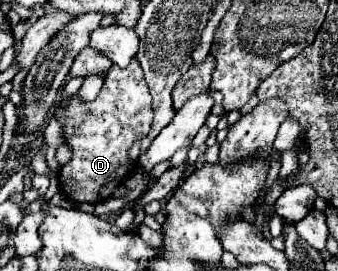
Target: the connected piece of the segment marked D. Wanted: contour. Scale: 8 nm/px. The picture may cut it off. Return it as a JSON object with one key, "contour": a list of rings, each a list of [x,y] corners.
{"contour":[[[133,59],[127,69],[113,65],[105,75],[105,83],[95,101],[81,103],[75,95],[69,101],[69,107],[55,111],[55,117],[61,121],[65,143],[73,151],[73,159],[59,171],[63,195],[75,203],[93,205],[109,199],[137,169],[137,163],[129,157],[129,149],[149,133],[153,121],[151,95],[137,59]]]}

